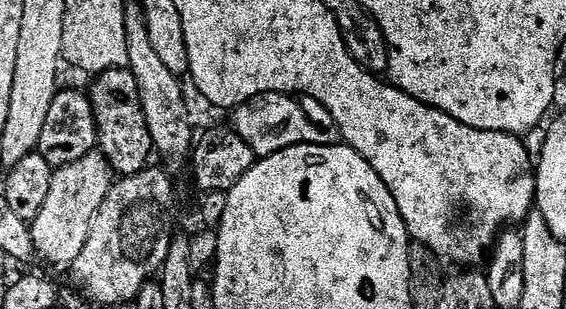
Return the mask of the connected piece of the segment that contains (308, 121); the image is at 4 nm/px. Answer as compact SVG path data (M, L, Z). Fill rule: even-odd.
M268 92L232 109L231 127L243 142L247 142L247 146L251 146L254 157L270 156L296 144L328 144L334 139L332 123L313 124L312 118L293 100L296 99L284 92Z

